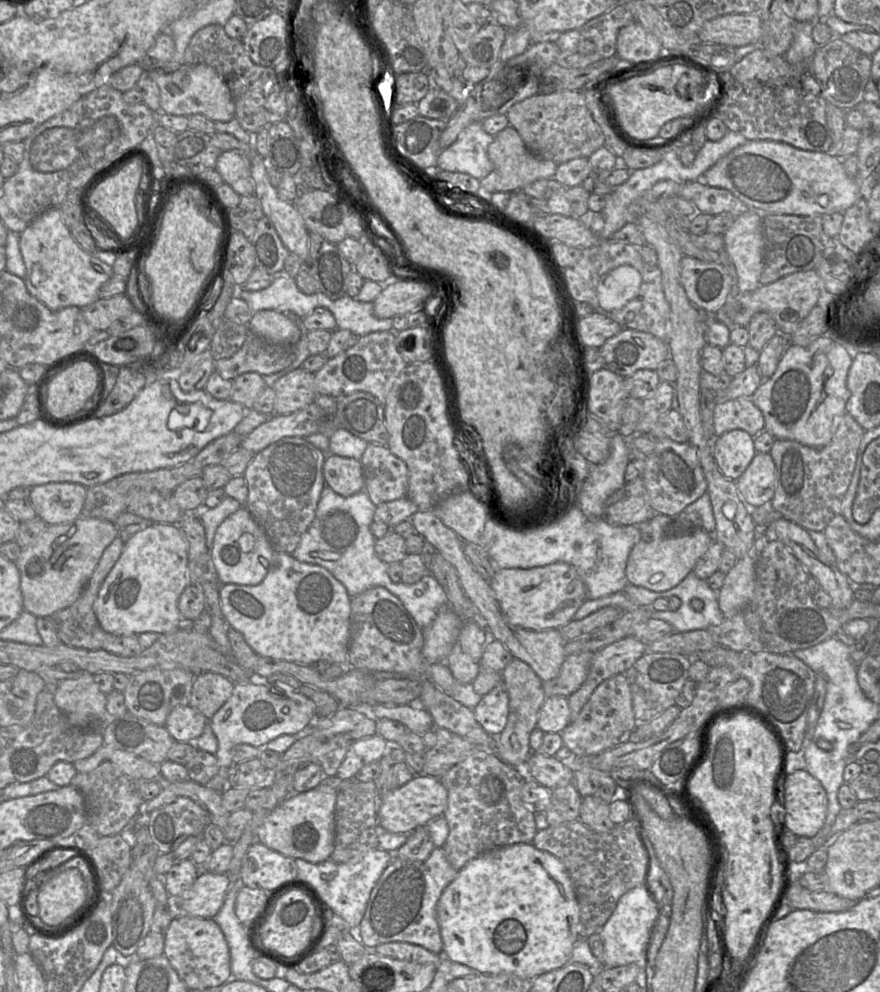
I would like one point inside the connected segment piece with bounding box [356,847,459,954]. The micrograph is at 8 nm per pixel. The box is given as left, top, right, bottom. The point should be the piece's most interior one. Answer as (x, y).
(402, 906)

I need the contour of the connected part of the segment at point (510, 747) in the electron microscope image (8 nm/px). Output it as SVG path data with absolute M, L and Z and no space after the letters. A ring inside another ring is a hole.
M513 658L501 673L481 670L471 684L474 691L483 697L500 682L504 683L509 695L509 715L505 728L495 738L495 753L507 764L516 768L524 768L532 753L529 742L530 734L537 727L539 712L546 699L544 683L527 663Z

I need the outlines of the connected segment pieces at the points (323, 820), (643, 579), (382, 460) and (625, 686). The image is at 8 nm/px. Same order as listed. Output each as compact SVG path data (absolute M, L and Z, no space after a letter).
M328 785L294 794L279 804L257 829L256 841L293 859L321 863L330 859L335 841L335 805L337 790Z
M655 513L648 521L635 525L640 529L641 539L634 545L628 557L626 578L629 584L656 592L669 590L693 571L699 558L713 542L714 537L702 528L681 533L684 528L671 524L673 518L675 517Z
M369 443L361 458L364 489L373 504L407 497L409 469L388 446Z
M617 674L600 683L583 706L577 719L561 733L563 745L577 757L598 754L632 738L637 725L630 685L625 674Z

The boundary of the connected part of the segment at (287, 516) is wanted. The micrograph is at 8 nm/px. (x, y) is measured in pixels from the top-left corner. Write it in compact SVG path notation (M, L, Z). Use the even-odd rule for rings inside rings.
M284 437L256 453L243 474L248 485L245 506L264 530L275 552L292 554L316 516L325 487L324 453L305 437Z

